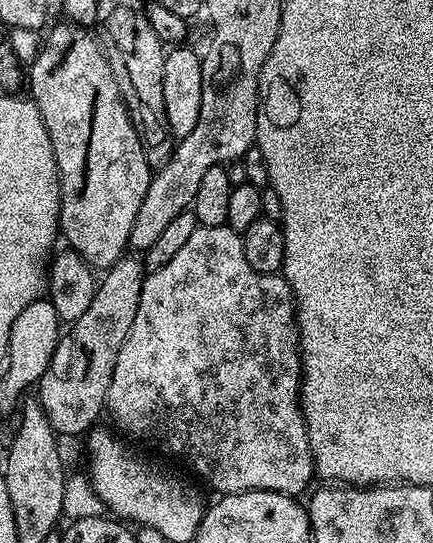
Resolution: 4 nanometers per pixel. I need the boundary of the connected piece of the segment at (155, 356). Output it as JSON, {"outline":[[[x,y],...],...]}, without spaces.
{"outline":[[[218,225],[217,227],[196,227],[193,236],[185,242],[185,247],[181,247],[181,251],[177,251],[177,255],[173,255],[173,259],[169,259],[169,263],[165,263],[165,267],[161,267],[157,271],[147,273],[143,278],[143,286],[141,287],[141,303],[137,303],[137,316],[133,319],[133,327],[129,327],[129,335],[125,335],[125,343],[121,343],[121,351],[117,355],[117,363],[113,367],[113,379],[109,383],[109,391],[107,392],[106,408],[111,409],[111,413],[115,416],[115,421],[128,433],[131,437],[140,437],[143,441],[156,441],[157,444],[167,444],[167,449],[171,453],[176,453],[179,457],[184,457],[191,464],[191,469],[204,481],[207,485],[212,485],[216,489],[216,494],[226,495],[229,493],[244,493],[245,491],[277,491],[278,493],[290,493],[299,495],[299,492],[310,483],[311,477],[316,476],[315,464],[311,458],[309,451],[309,435],[305,427],[305,419],[303,418],[303,409],[299,405],[299,383],[303,380],[303,364],[299,358],[299,328],[295,322],[295,297],[291,293],[289,283],[279,273],[262,273],[261,271],[253,271],[253,267],[249,267],[249,259],[245,259],[245,247],[243,246],[242,236],[228,229],[226,225]]]}

